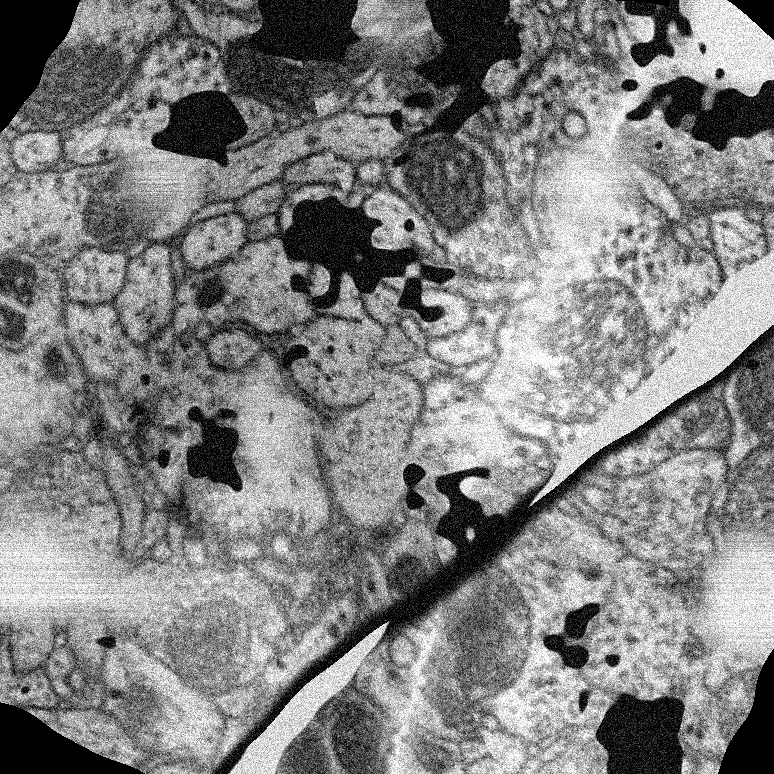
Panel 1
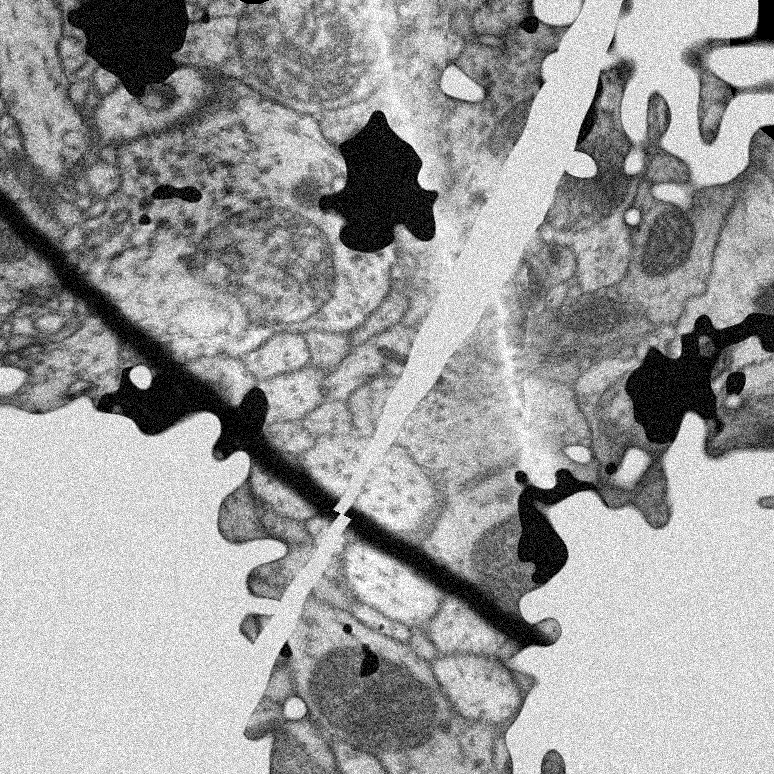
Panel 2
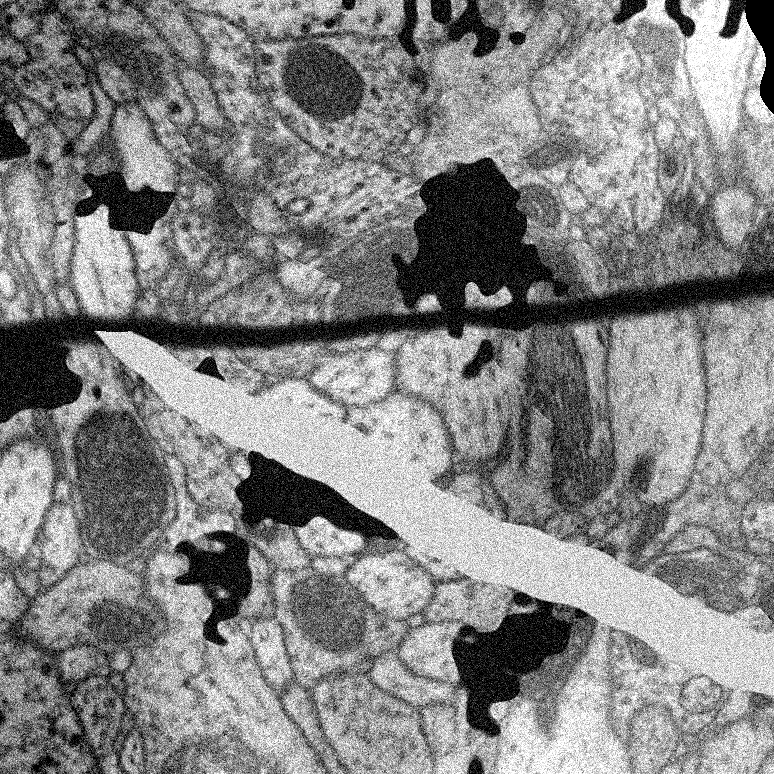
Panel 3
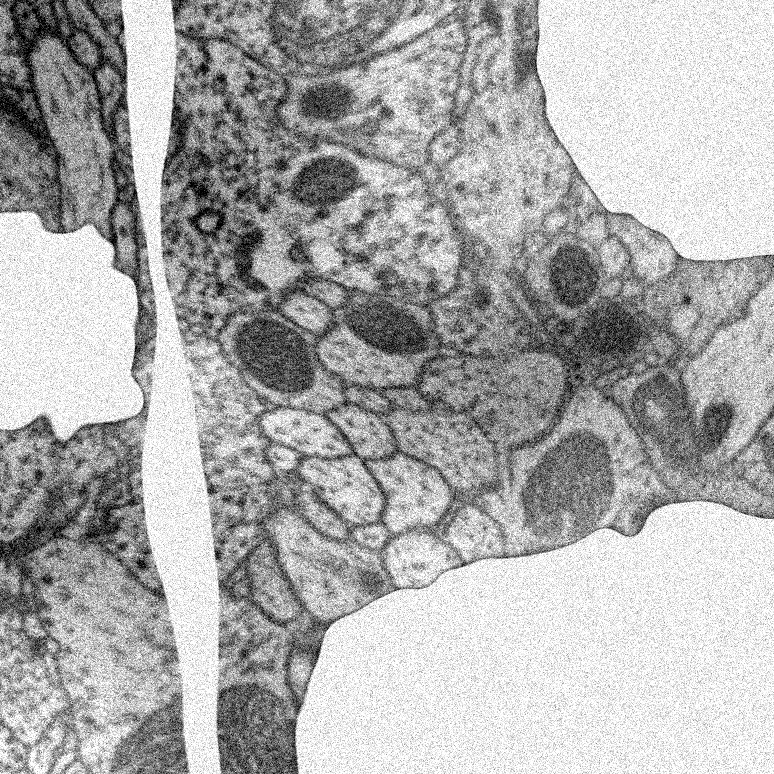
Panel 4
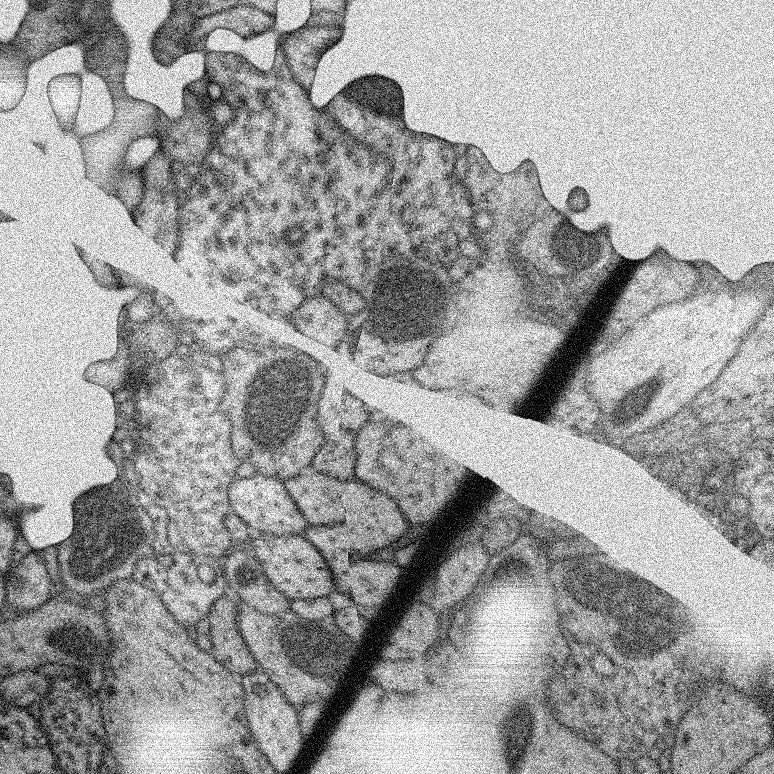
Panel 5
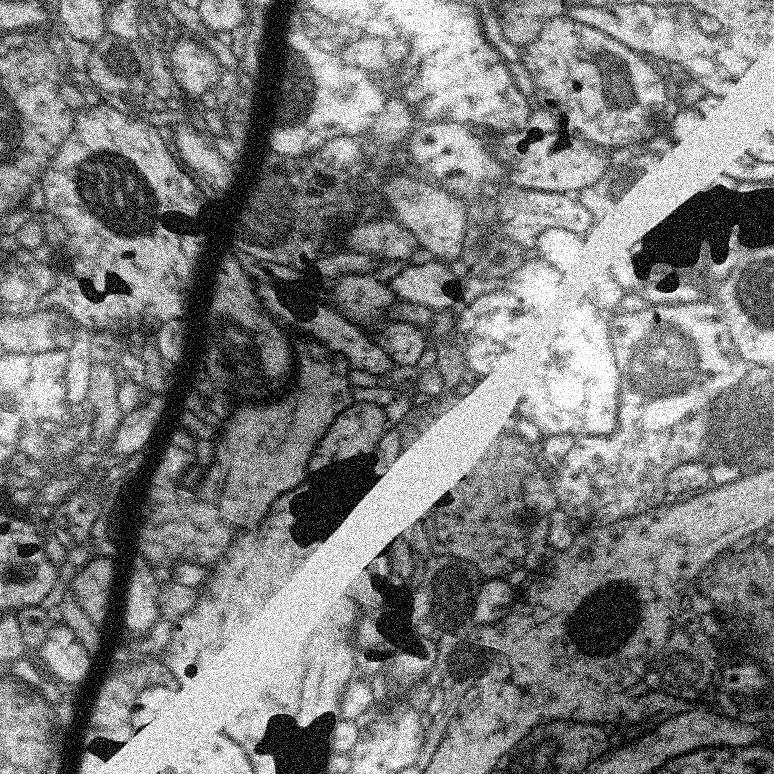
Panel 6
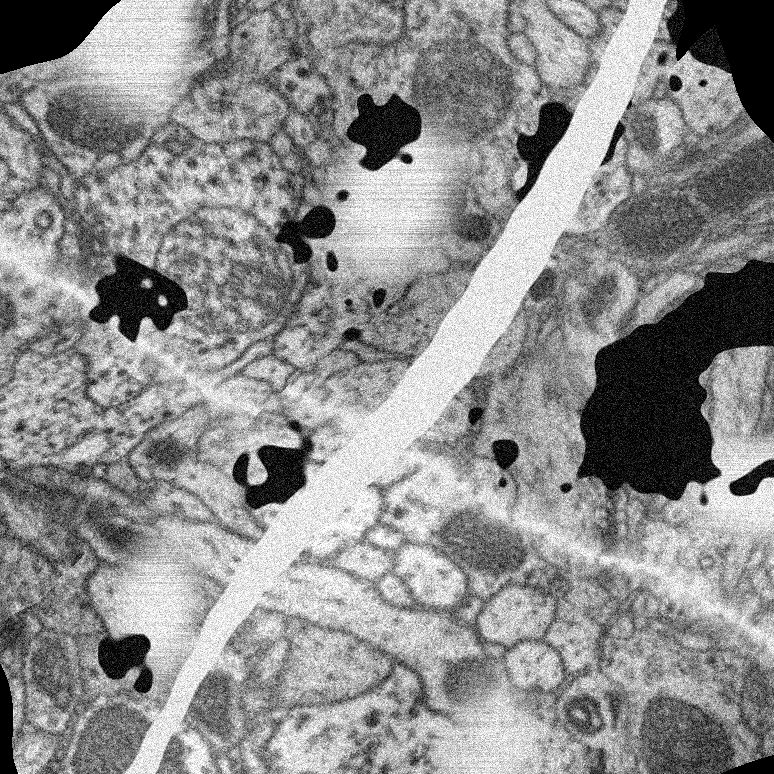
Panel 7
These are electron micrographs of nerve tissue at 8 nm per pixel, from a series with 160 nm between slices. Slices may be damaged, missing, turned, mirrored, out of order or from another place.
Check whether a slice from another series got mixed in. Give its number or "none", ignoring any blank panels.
6

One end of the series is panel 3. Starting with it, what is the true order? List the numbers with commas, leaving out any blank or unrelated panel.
3, 5, 4, 2, 1, 7

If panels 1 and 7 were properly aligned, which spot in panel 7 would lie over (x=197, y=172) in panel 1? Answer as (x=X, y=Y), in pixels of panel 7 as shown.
(x=400, y=649)

